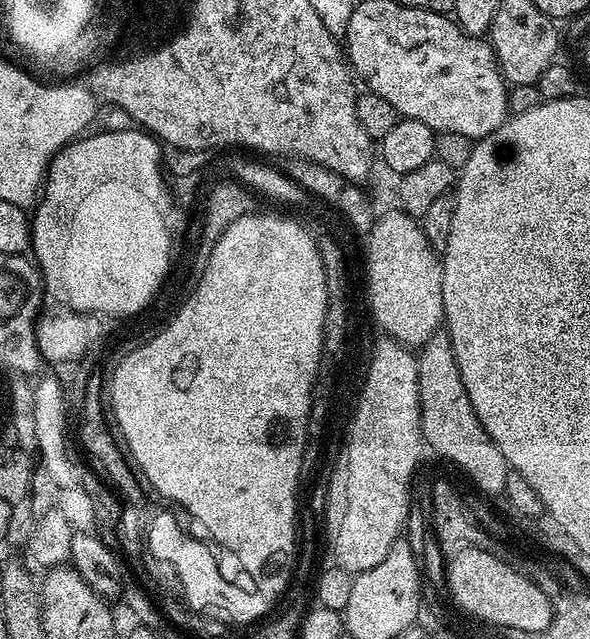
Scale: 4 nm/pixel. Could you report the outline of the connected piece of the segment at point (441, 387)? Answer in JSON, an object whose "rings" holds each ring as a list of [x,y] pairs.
{"rings":[[[438,331],[419,347],[416,354],[419,375],[419,403],[421,404],[421,436],[441,457],[446,457],[453,465],[458,465],[485,493],[504,494],[505,480],[511,472],[503,451],[487,435],[467,399],[467,387],[459,375],[457,360],[453,354],[453,344],[448,332]]]}

